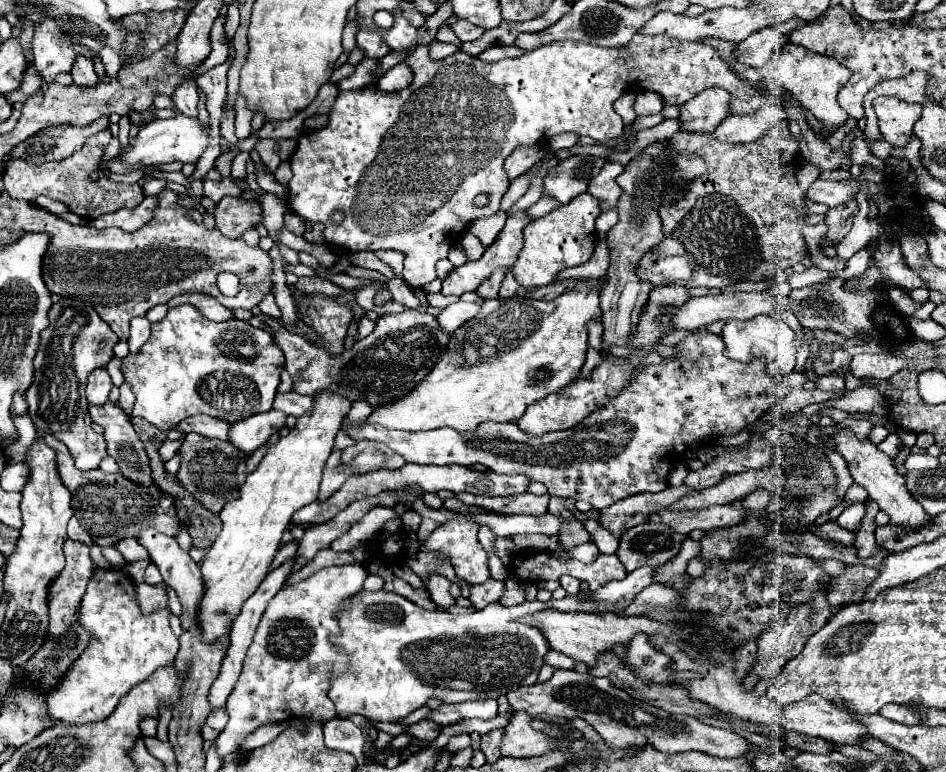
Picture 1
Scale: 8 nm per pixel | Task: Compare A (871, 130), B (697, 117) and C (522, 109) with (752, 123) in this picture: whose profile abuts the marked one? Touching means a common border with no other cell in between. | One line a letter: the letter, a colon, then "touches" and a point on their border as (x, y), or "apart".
A: apart
B: touches (720, 123)
C: touches (747, 114)

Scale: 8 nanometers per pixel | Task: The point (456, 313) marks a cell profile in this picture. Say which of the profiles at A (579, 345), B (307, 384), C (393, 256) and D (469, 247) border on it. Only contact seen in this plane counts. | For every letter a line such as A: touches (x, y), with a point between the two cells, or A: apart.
A: touches (468, 319)
B: touches (440, 327)
C: apart
D: apart

